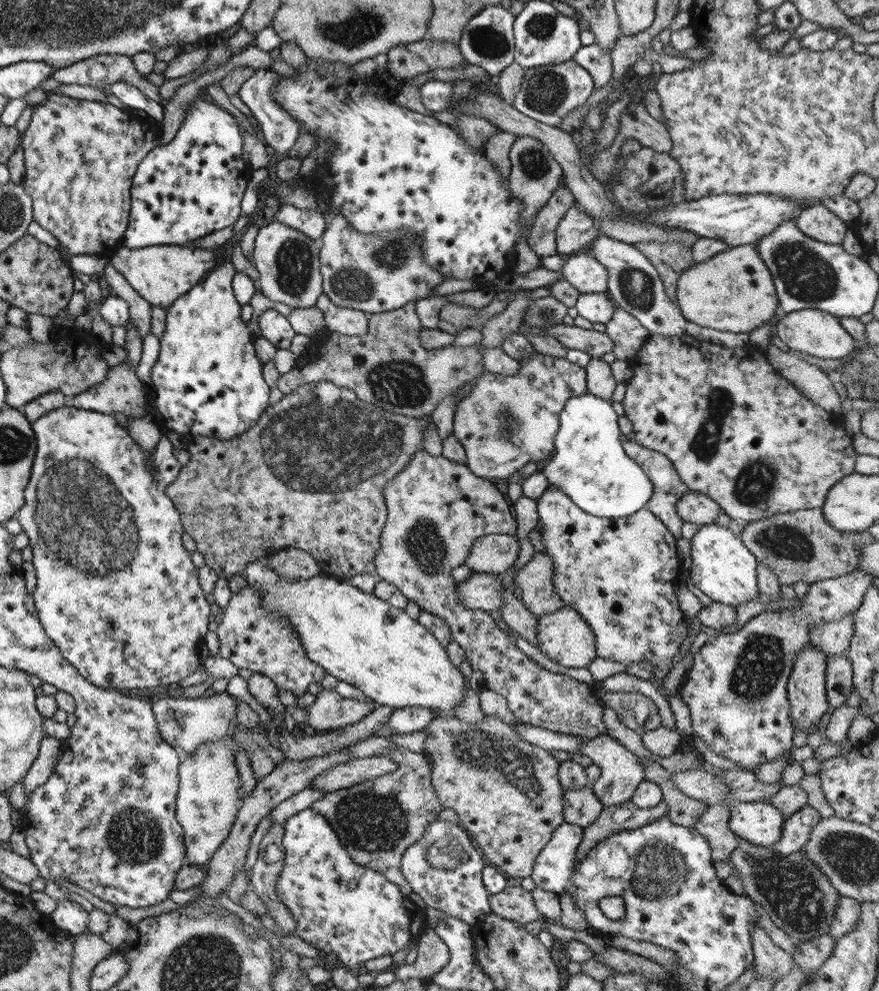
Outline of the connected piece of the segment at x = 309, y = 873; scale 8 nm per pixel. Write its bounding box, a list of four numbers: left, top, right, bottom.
[276,808,426,969]

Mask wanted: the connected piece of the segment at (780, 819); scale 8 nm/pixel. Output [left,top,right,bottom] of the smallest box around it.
[728,802,785,847]

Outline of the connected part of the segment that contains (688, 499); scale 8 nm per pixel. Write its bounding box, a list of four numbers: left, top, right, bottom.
[677,491,723,526]

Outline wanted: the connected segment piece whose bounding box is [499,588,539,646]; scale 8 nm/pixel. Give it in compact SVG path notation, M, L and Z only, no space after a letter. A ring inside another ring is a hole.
M503 590L503 599L505 604L499 608L502 613L503 621L508 624L513 632L533 644L539 646L539 636L537 631L539 618L532 614L524 605L514 596L514 590Z

